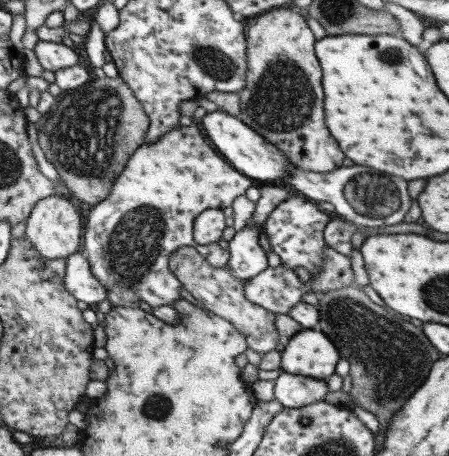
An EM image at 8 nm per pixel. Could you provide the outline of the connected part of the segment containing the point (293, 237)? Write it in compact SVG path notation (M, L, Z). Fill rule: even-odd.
M292 191L289 198L279 203L261 225L267 233L270 246L279 255L282 264L295 271L297 267L306 267L311 275L322 270L322 251L327 246L323 230L333 218L333 214L324 212L316 202Z

